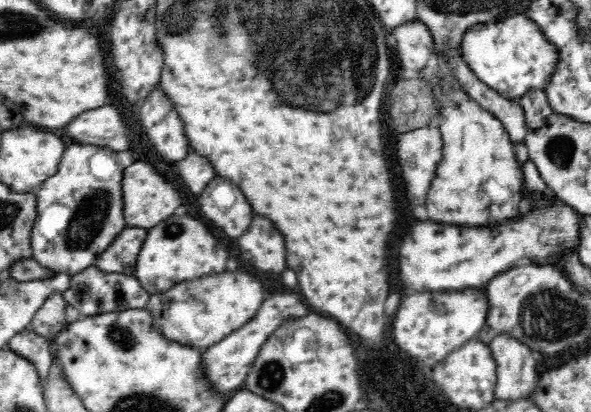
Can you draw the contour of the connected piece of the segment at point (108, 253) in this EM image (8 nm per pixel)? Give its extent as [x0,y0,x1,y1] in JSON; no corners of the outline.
[96,226,148,275]

